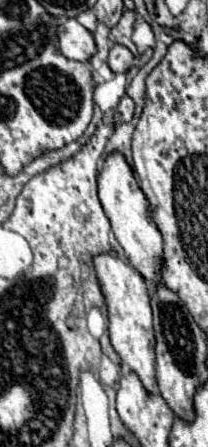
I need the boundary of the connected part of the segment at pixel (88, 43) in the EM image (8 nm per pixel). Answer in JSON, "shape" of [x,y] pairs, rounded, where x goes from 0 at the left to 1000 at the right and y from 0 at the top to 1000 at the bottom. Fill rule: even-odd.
{"shape":[[[322,43],[313,51],[293,51],[274,65],[274,83],[284,83],[293,119],[322,132],[409,141],[466,119],[447,78],[370,43]]]}

